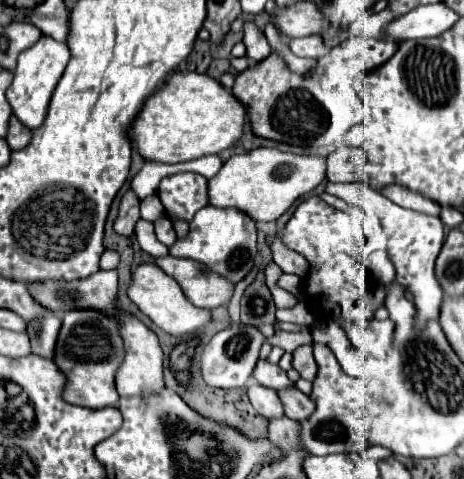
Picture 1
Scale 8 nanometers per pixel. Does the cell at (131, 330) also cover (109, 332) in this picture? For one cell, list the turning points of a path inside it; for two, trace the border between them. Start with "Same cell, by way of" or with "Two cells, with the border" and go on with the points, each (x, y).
Two cells, with the border (116, 314), (120, 319), (120, 332), (125, 346), (124, 363), (120, 366), (115, 381), (118, 394), (121, 397)

